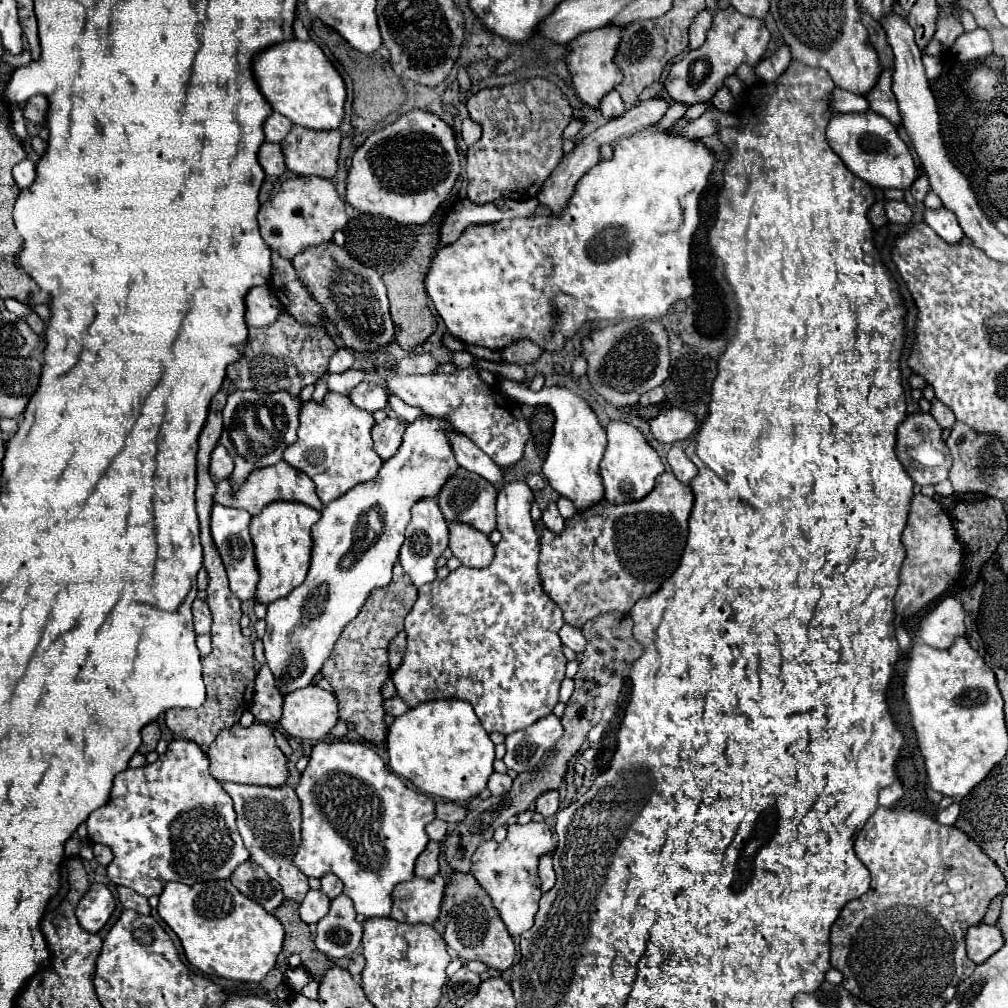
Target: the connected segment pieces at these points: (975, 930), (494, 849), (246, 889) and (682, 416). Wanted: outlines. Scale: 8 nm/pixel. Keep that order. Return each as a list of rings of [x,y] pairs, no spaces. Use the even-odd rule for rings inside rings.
[[[981,922],[967,930],[965,942],[967,942],[969,960],[973,960],[975,964],[983,964],[991,954],[995,954],[1003,946],[1003,936],[997,926]]]
[[[545,822],[513,824],[507,828],[507,838],[497,844],[495,840],[481,842],[471,858],[471,874],[479,886],[489,894],[493,906],[497,908],[501,920],[505,922],[511,936],[519,936],[533,926],[533,918],[539,908],[541,880],[537,874],[537,860],[541,854],[555,850],[555,838]]]
[[[245,860],[237,870],[229,876],[229,882],[251,900],[259,902],[267,912],[273,912],[283,902],[283,892],[279,882],[271,880],[267,872],[251,860]]]
[[[677,408],[663,410],[659,416],[649,420],[649,430],[657,442],[673,444],[679,440],[685,440],[691,436],[691,432],[697,428],[695,416]]]

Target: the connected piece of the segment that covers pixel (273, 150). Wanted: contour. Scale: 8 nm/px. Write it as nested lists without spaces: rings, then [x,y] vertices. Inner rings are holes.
[[[265,142],[261,146],[261,150],[259,150],[259,164],[263,166],[263,170],[265,170],[267,176],[281,176],[285,172],[281,144]]]

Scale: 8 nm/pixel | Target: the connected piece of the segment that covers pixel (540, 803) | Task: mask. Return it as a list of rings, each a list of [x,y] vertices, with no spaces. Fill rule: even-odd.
[[[551,790],[551,792],[545,792],[537,798],[535,802],[535,812],[543,814],[545,818],[549,816],[555,816],[559,810],[559,792],[557,790]]]

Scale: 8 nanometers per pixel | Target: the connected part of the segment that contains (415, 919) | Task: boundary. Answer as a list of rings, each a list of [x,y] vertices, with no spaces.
[[[415,876],[409,882],[401,882],[393,890],[391,916],[407,924],[433,924],[441,912],[445,884],[443,876],[429,880]]]

